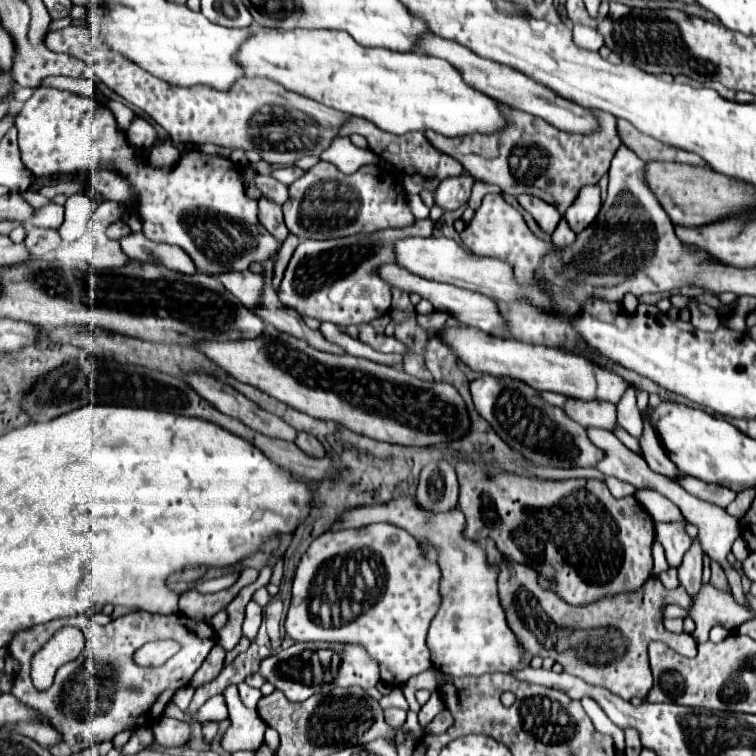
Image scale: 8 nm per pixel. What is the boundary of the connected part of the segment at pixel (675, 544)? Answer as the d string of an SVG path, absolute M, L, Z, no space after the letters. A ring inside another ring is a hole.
M681 522L681 524L655 524L655 538L663 544L667 562L675 568L681 566L685 552L693 544L693 540L685 534L685 522Z

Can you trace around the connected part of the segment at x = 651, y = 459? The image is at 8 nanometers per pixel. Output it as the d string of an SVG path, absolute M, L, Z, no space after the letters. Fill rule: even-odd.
M644 420L643 423L644 429L639 444L641 444L641 450L643 450L645 462L647 462L655 472L659 472L659 474L663 474L663 476L669 476L669 478L681 478L681 476L685 476L685 474L671 462L669 454L667 454L665 448L661 446L661 442L659 442L659 438L657 438L657 432L653 430L653 426L651 426L649 420Z

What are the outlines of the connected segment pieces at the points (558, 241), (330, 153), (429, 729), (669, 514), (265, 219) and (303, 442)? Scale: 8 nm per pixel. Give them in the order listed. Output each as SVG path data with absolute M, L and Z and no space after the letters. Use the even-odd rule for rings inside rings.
M561 220L559 222L559 226L557 226L557 230L553 232L553 236L551 236L551 242L553 242L553 246L557 246L557 248L565 248L565 246L571 246L573 242L575 242L575 232L573 230L569 230L569 226L565 224L565 220Z
M335 138L329 144L329 148L325 148L321 152L319 158L335 164L345 174L353 174L357 168L361 168L365 164L379 162L379 158L369 148L357 148L349 138Z
M447 710L439 712L427 726L425 726L425 734L443 734L451 724L451 716Z
M639 490L635 494L635 498L643 504L643 508L651 514L651 518L655 522L681 522L681 520L685 520L681 516L681 510L671 500L667 500L665 496L661 496L659 492Z
M265 196L259 198L259 224L265 230L269 230L269 234L273 234L279 244L283 244L285 236L289 234L285 222L283 222L281 206L273 204L271 200L265 200Z
M299 434L297 436L297 440L295 440L295 444L303 450L303 452L307 452L309 456L315 456L315 458L323 458L325 456L325 448L323 448L323 444L315 438L315 436L311 436L311 434Z

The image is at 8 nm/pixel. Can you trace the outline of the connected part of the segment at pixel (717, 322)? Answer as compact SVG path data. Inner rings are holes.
M691 300L689 310L691 310L691 324L693 324L697 330L715 332L715 330L721 326L721 318L719 318L717 310L713 310L711 306L697 304L695 300Z

